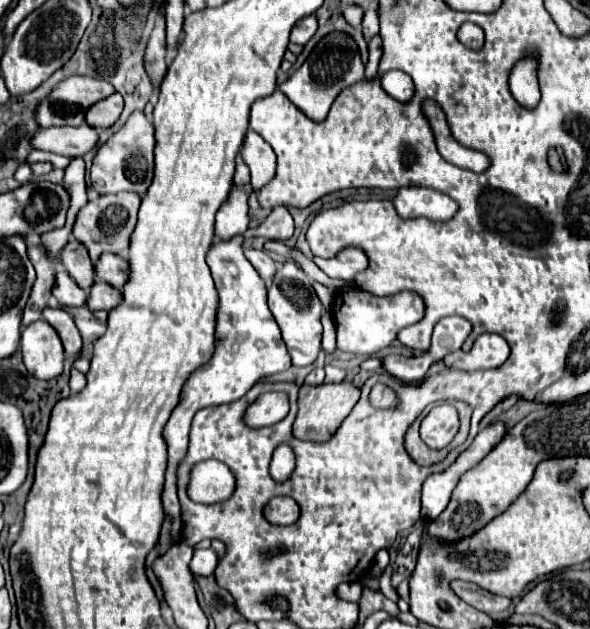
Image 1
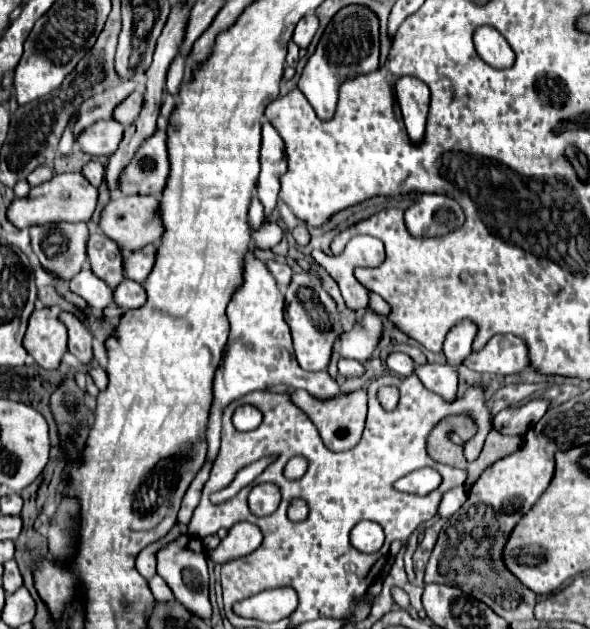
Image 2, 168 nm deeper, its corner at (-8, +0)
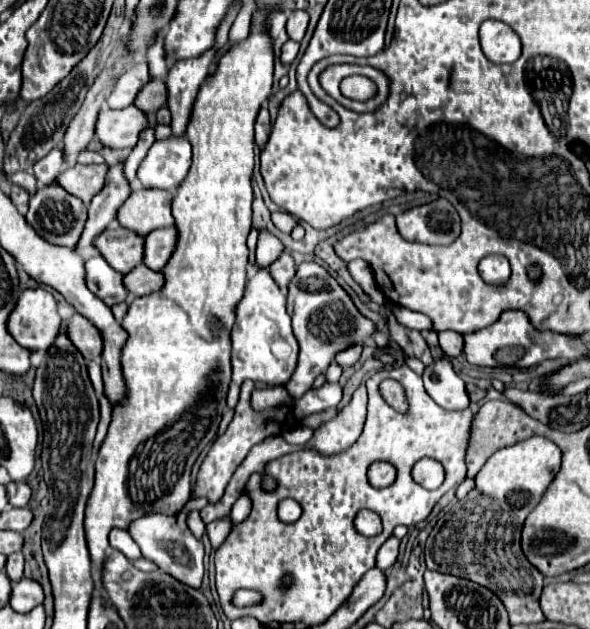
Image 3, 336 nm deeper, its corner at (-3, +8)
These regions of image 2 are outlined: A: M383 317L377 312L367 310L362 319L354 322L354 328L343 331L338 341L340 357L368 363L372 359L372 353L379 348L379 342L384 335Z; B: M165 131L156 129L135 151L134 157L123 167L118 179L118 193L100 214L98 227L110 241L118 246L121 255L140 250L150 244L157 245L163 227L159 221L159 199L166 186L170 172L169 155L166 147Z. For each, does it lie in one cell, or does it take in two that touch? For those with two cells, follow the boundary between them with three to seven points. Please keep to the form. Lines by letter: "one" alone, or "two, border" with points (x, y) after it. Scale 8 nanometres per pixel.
A: one
B: two, border (117, 193), (148, 194), (154, 195), (158, 199)

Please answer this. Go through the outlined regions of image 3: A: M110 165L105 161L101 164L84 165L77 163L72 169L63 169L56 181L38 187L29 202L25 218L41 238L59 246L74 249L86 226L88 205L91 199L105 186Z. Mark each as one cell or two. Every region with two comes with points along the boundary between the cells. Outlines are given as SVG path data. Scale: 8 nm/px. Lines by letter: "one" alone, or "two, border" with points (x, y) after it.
A: two, border (56, 181), (72, 193), (87, 205)

